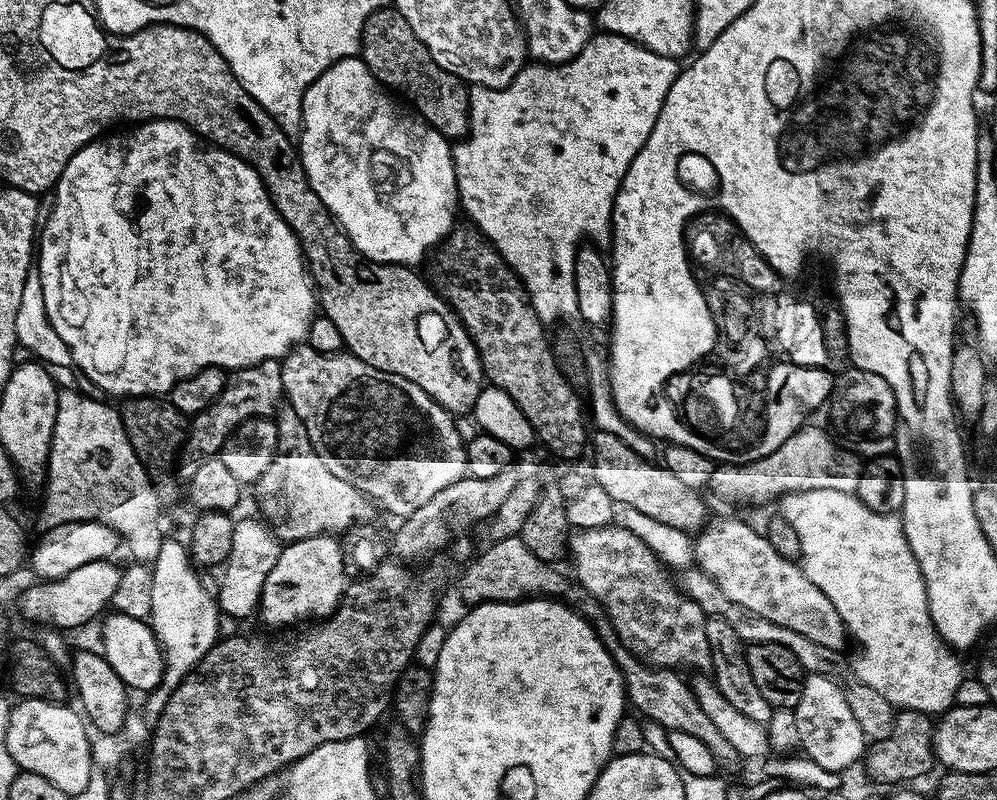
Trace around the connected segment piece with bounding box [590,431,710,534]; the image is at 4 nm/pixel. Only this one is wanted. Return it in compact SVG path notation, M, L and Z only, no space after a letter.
M597 431L591 437L590 456L591 452L595 483L600 484L602 490L616 500L617 505L629 504L633 513L689 534L700 532L708 524L710 516L704 513L701 493L686 486L663 463L642 459L634 454L634 450L630 450L630 446L626 446L626 442L622 442L622 438L614 438L614 434L602 431Z

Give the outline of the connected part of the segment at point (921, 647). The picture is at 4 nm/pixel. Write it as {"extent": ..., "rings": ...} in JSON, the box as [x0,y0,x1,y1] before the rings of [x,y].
{"extent":[778,490,966,714],"rings":[[[802,490],[801,492],[791,492],[780,497],[778,501],[779,515],[783,516],[786,522],[790,522],[794,526],[795,533],[798,534],[801,542],[801,554],[798,564],[803,568],[806,578],[810,582],[814,582],[830,598],[830,602],[834,604],[834,609],[838,610],[841,615],[842,622],[847,628],[847,635],[860,643],[861,652],[856,657],[851,657],[850,667],[860,681],[866,686],[870,686],[870,690],[878,690],[878,694],[882,694],[882,698],[886,698],[893,706],[899,706],[904,710],[913,712],[927,712],[929,714],[943,714],[949,708],[956,704],[956,695],[958,694],[958,686],[965,680],[966,672],[960,665],[960,660],[955,651],[944,643],[944,639],[936,632],[934,622],[930,618],[930,606],[928,605],[928,595],[926,594],[926,586],[922,578],[922,570],[918,566],[918,562],[914,558],[914,554],[910,550],[910,542],[906,542],[906,534],[904,533],[904,522],[899,515],[896,514],[878,514],[874,510],[870,510],[861,500],[857,500],[855,495],[842,490]]]}

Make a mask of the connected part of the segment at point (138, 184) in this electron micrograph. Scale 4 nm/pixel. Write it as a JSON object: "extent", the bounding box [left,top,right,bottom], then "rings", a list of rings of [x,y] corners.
{"extent":[38,120,318,397],"rings":[[[150,120],[129,128],[132,129],[121,136],[108,134],[91,140],[86,147],[78,149],[74,158],[70,158],[56,183],[56,201],[52,204],[48,221],[47,216],[43,221],[42,235],[38,240],[38,271],[46,314],[54,330],[58,330],[58,338],[66,342],[73,365],[84,371],[90,383],[97,384],[112,396],[163,397],[171,393],[179,380],[190,378],[203,368],[248,368],[264,360],[280,360],[293,348],[305,343],[312,321],[318,315],[316,286],[304,262],[304,252],[300,249],[298,238],[272,205],[260,175],[233,152],[208,143],[176,120]]]}

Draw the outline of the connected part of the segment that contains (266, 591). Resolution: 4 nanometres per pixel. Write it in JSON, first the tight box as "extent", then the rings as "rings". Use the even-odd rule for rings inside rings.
{"extent":[260,534,344,628],"rings":[[[325,534],[285,543],[260,592],[260,616],[272,628],[280,628],[283,624],[303,625],[327,618],[335,612],[344,596],[344,576],[344,549],[335,535]]]}

